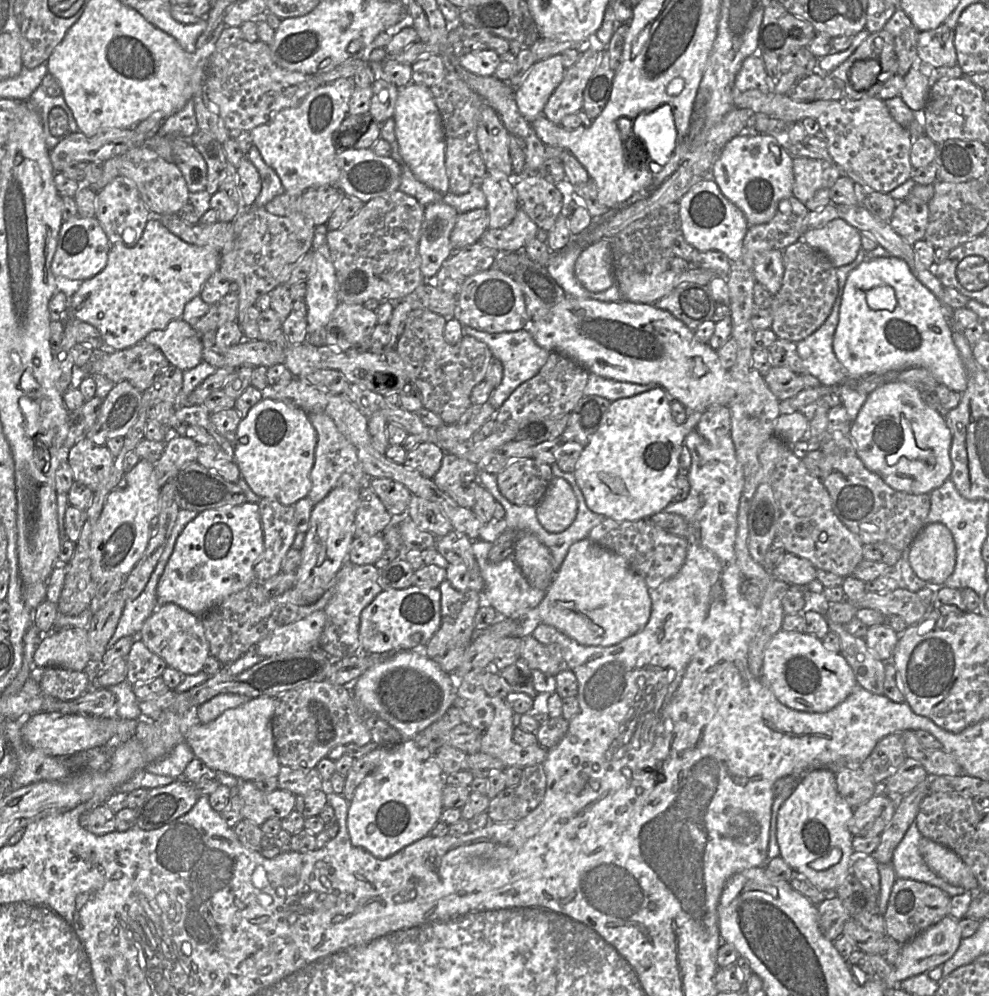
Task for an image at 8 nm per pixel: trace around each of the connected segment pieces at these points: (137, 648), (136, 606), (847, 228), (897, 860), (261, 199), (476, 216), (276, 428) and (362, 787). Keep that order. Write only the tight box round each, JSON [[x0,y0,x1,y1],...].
[[126,638,168,684],[109,592,158,647],[802,218,862,267],[890,823,966,897],[246,145,285,207],[450,208,489,251],[233,398,317,506],[347,740,445,859]]

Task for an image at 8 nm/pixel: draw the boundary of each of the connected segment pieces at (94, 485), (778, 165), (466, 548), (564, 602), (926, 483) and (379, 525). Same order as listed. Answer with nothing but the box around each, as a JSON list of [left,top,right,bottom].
[[67,437,114,492],[711,132,793,225],[435,531,480,570],[519,539,652,646],[850,381,952,494],[355,487,392,538]]

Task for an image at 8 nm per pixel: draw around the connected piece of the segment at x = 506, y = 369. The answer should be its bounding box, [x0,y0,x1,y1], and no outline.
[463,326,550,410]

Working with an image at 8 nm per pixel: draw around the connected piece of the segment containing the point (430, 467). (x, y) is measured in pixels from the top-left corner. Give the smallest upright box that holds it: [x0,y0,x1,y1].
[403,443,445,479]

